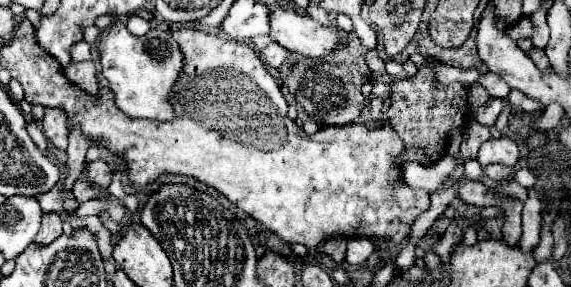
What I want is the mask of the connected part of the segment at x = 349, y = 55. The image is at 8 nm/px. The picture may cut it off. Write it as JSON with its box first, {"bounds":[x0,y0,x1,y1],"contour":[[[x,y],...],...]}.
{"bounds":[278,33,372,125],"contour":[[[350,33],[344,43],[346,49],[334,51],[322,59],[310,59],[290,53],[278,69],[284,85],[288,85],[296,103],[310,115],[312,121],[322,125],[354,123],[360,117],[366,99],[360,87],[372,79],[372,71],[366,65],[368,49],[360,43],[360,39],[354,33]]]}

